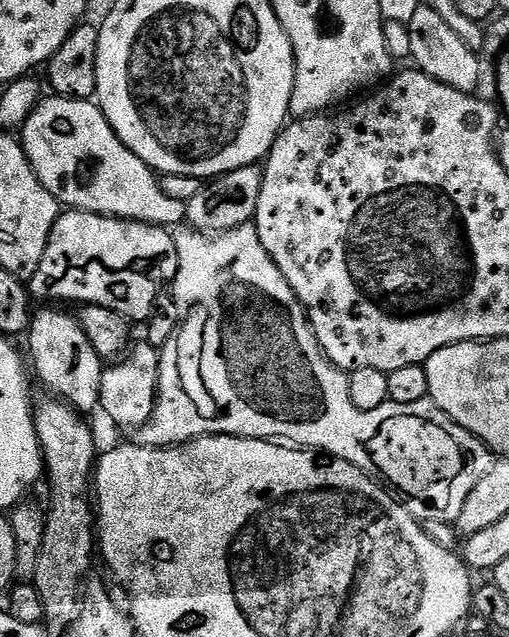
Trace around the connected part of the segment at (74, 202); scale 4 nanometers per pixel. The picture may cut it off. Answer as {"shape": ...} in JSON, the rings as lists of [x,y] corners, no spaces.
{"shape":[[[61,97],[43,98],[22,124],[20,142],[40,185],[44,185],[44,189],[48,189],[48,193],[52,193],[52,197],[56,197],[63,208],[111,215],[114,219],[134,219],[137,223],[151,223],[153,227],[163,229],[173,228],[177,219],[182,221],[186,218],[185,204],[163,193],[155,172],[122,144],[97,102]]]}

